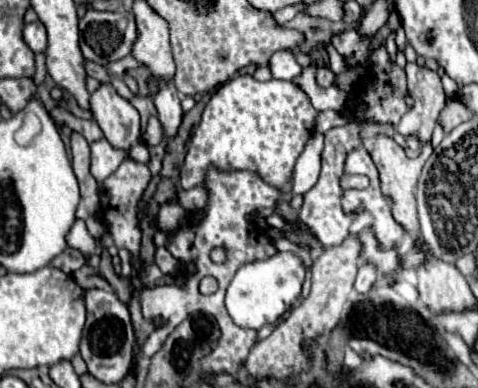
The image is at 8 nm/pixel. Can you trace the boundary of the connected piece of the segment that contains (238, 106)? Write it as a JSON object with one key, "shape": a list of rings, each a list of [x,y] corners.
{"shape":[[[240,75],[210,97],[204,107],[200,127],[196,127],[184,165],[180,169],[182,189],[202,185],[208,167],[218,169],[250,169],[284,193],[290,193],[290,177],[294,165],[304,151],[306,141],[314,133],[316,109],[308,97],[290,81],[256,81]]]}

